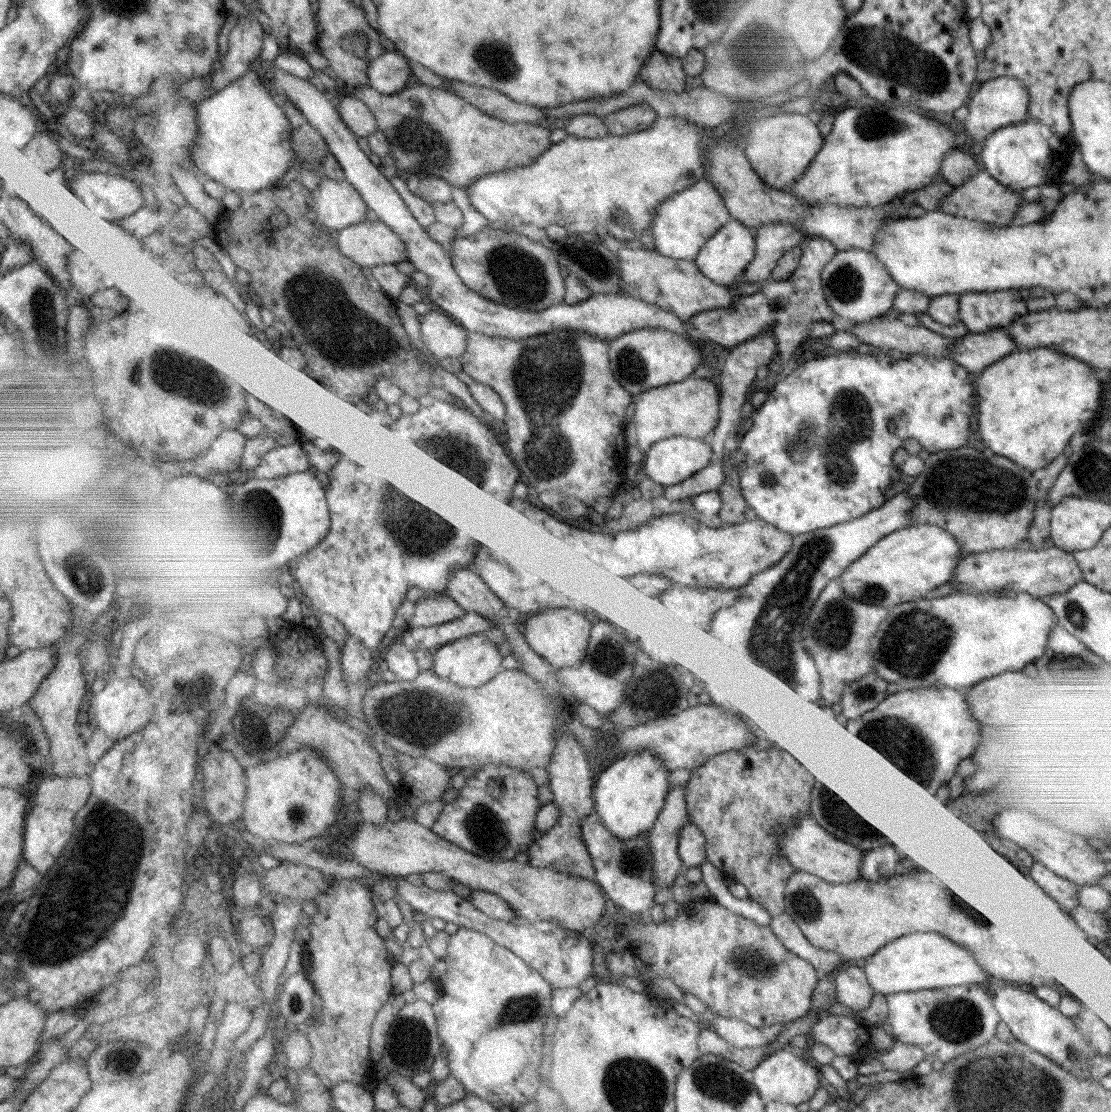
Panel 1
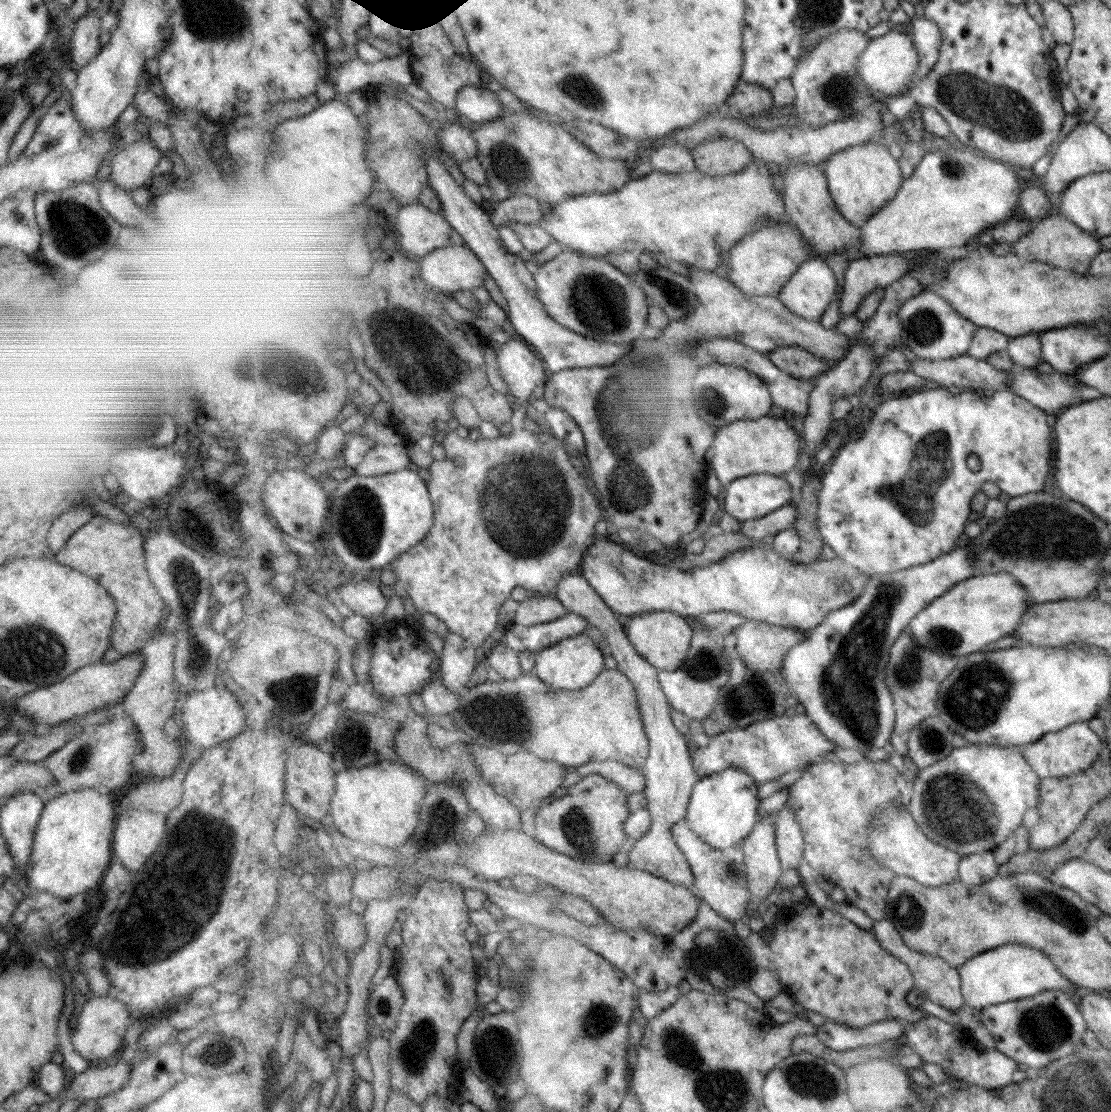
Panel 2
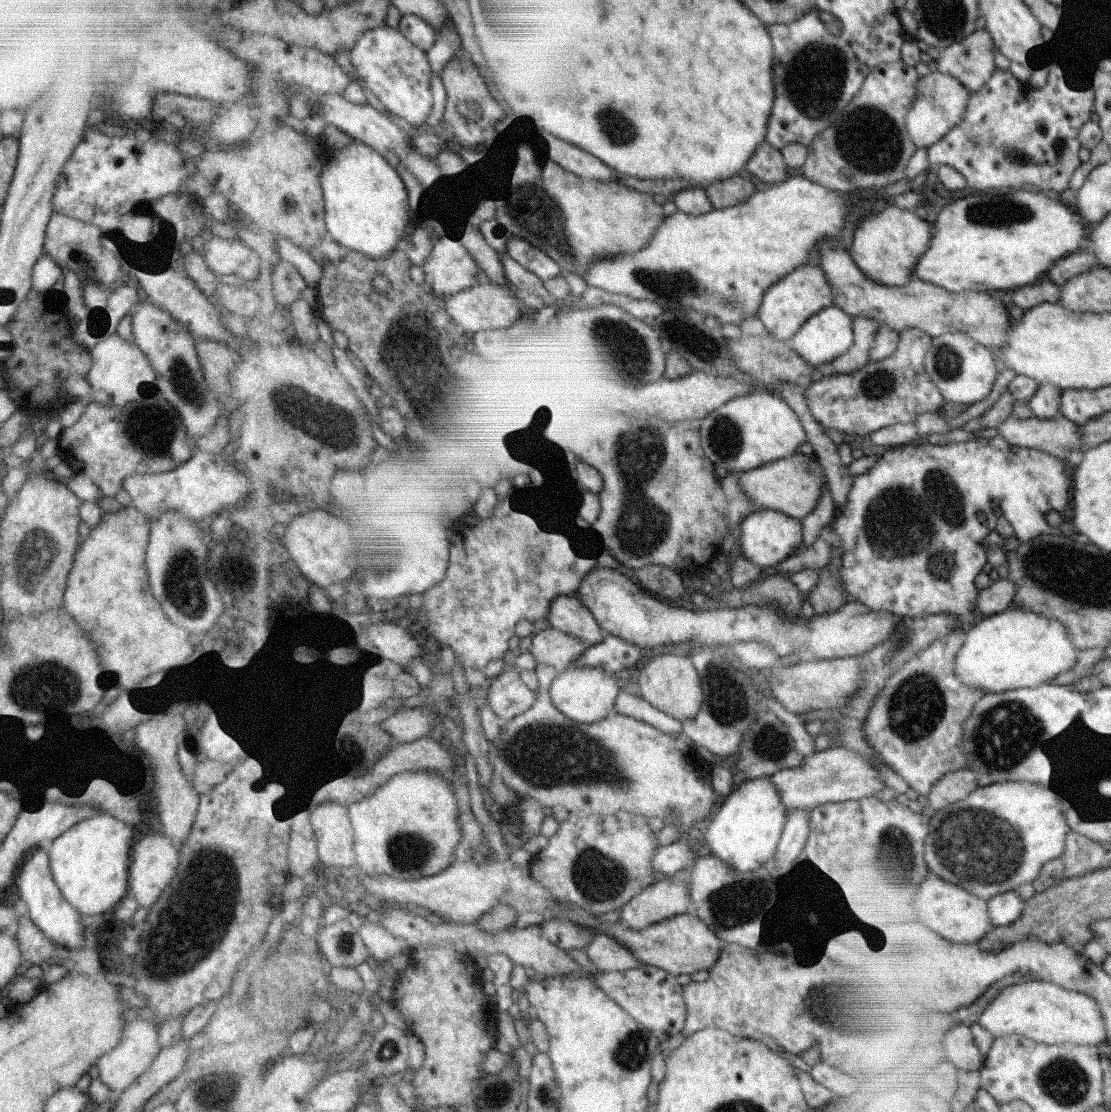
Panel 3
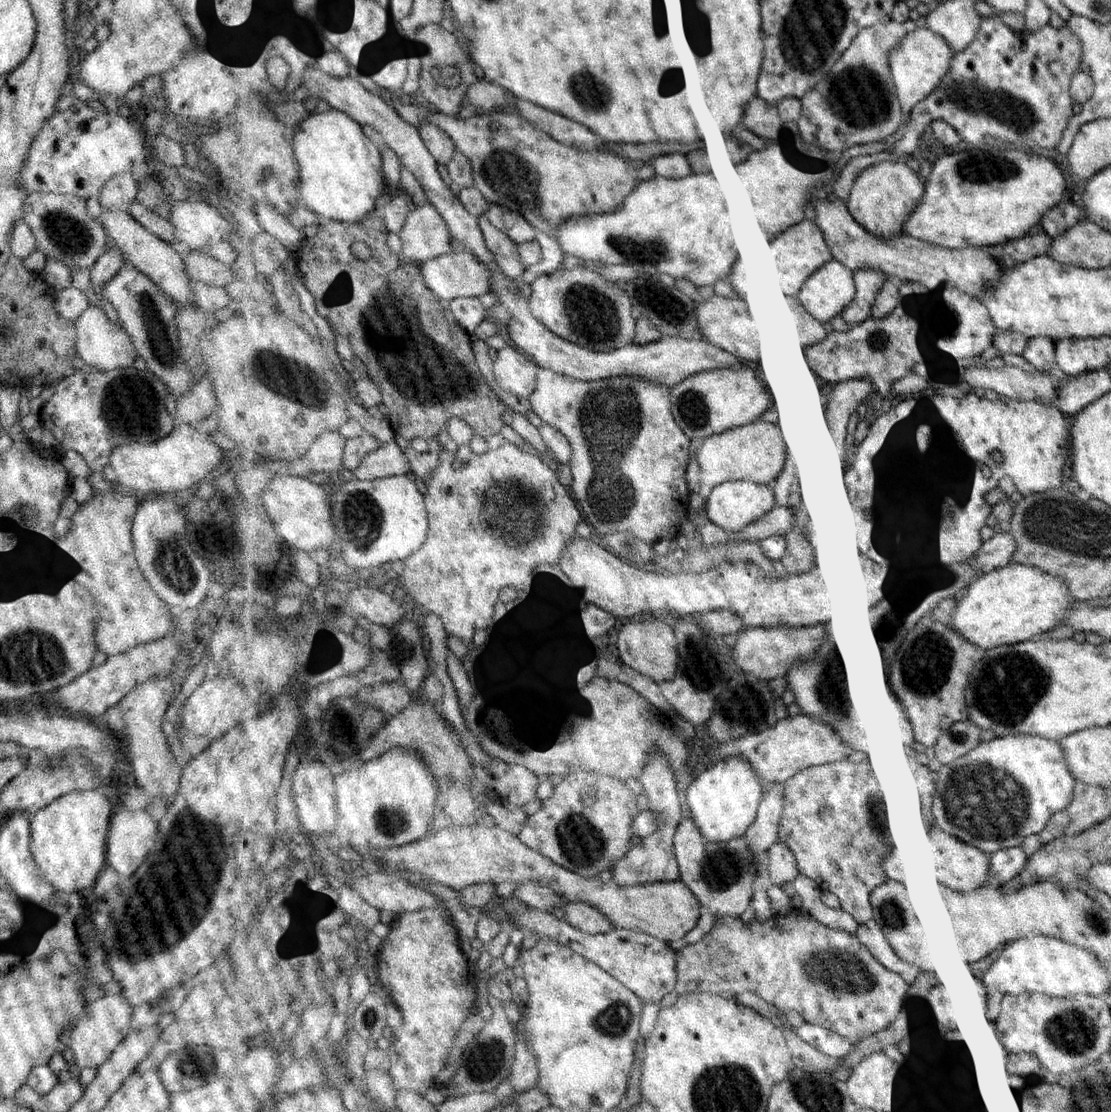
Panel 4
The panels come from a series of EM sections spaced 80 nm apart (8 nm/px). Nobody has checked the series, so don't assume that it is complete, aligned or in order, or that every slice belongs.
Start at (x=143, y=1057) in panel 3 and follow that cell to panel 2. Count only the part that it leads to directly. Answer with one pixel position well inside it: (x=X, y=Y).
(x=100, y=1027)

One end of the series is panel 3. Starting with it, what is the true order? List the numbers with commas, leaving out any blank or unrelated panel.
3, 4, 1, 2

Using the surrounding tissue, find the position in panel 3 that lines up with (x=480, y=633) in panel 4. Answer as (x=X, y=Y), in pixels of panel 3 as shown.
(x=493, y=666)

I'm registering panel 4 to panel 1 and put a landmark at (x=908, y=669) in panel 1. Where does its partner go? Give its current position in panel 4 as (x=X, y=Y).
(x=996, y=715)

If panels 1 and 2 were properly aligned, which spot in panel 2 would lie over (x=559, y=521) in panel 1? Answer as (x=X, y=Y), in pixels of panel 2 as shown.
(x=640, y=557)

